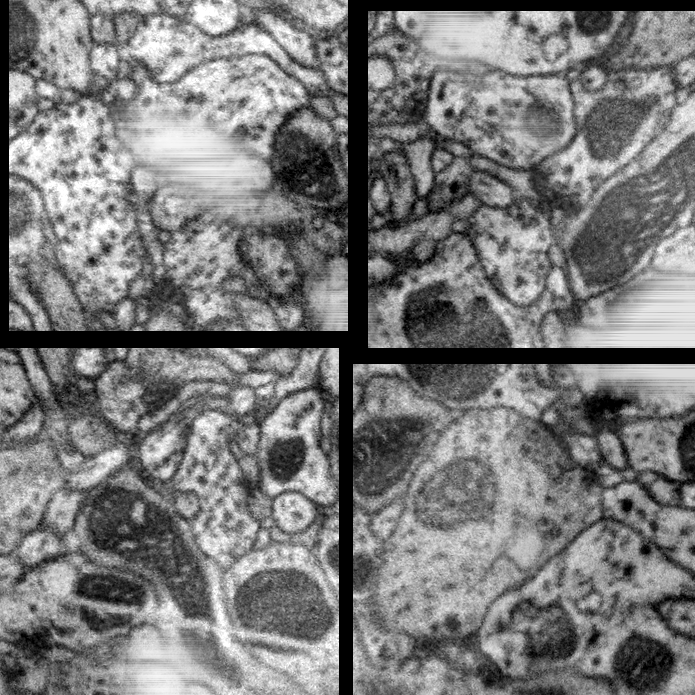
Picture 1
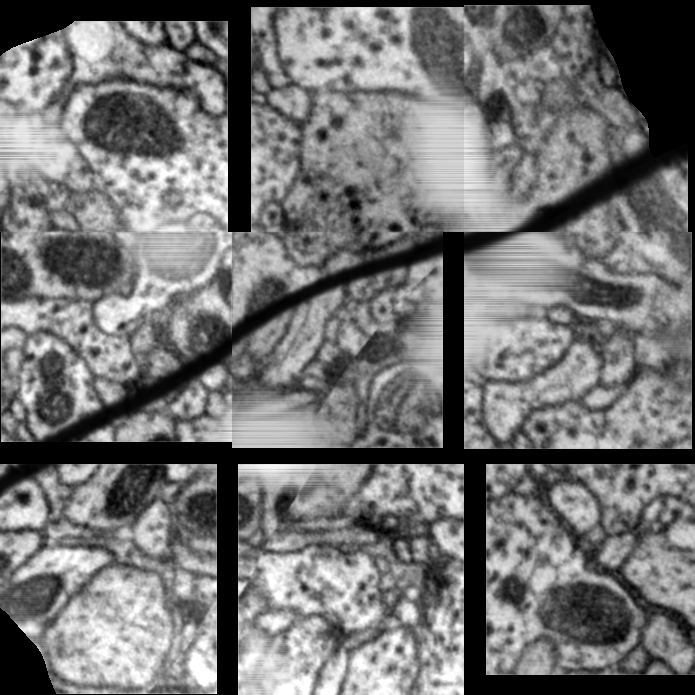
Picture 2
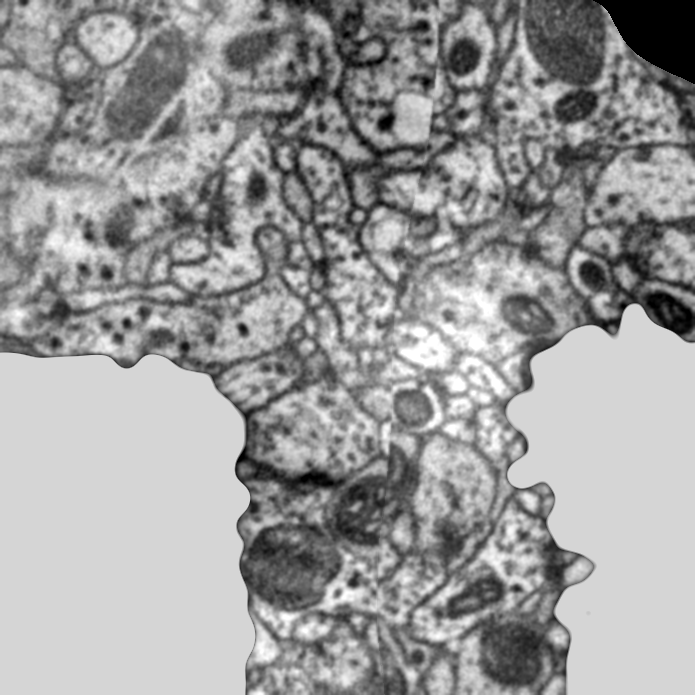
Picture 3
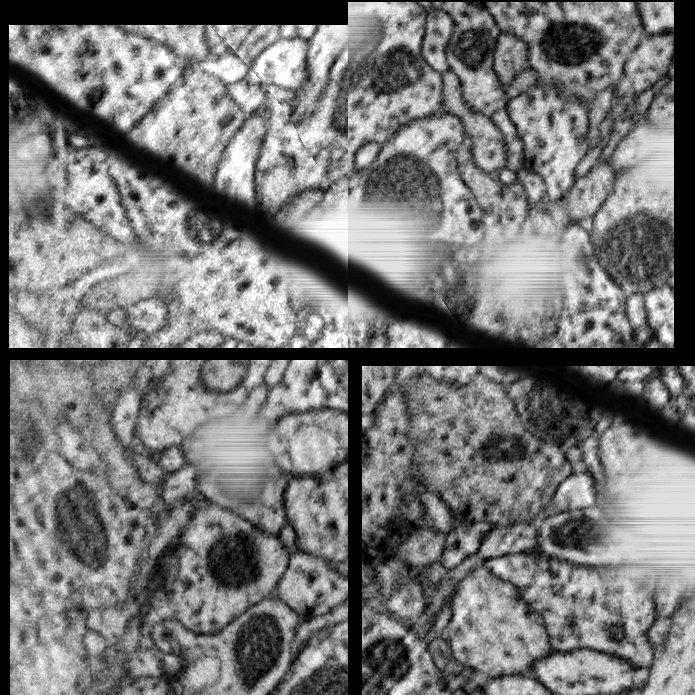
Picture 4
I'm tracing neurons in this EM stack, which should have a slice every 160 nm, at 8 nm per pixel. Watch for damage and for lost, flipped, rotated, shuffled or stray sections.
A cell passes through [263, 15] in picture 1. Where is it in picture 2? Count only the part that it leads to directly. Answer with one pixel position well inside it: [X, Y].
[151, 529]

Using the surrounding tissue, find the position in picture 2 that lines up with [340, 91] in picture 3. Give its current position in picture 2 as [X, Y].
[607, 395]

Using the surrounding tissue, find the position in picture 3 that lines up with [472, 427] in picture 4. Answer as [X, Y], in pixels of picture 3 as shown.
[500, 312]

